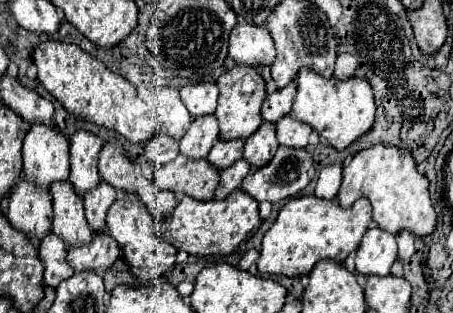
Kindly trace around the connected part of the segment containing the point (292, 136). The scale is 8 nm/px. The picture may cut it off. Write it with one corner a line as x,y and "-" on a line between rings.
291,115
283,117
283,121
279,121
277,125
279,145
285,145
285,147
305,149
309,143
309,135
311,131
307,129
307,125
299,125
299,121
295,121

